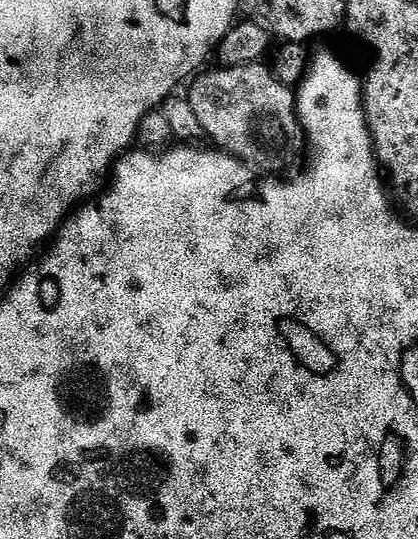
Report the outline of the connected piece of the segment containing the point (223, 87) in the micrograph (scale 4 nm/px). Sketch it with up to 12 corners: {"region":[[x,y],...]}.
{"region":[[264,63],[214,67],[191,107],[220,151],[285,174],[307,148]]}

